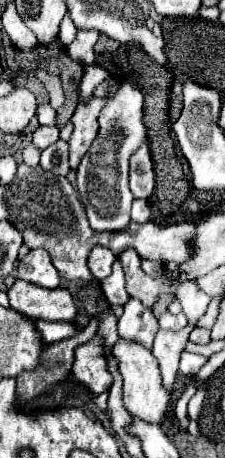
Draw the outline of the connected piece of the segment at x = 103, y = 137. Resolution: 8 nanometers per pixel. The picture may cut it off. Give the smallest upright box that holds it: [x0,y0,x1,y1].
[76,80,146,232]

